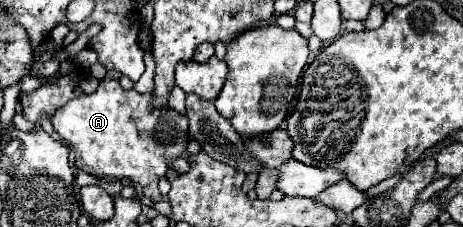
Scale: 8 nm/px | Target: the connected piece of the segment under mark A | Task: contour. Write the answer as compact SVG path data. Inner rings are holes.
M109 78L99 82L97 92L81 94L61 106L51 124L73 148L79 170L99 178L139 184L143 194L155 202L159 202L157 182L171 168L171 162L185 154L189 138L187 116L173 108L151 108L151 94L123 90L119 80Z

